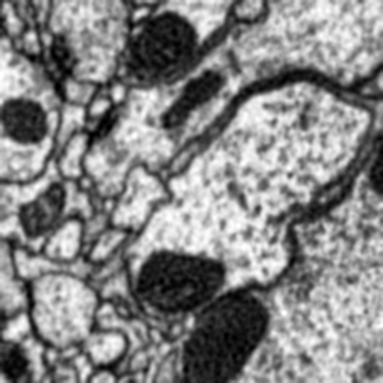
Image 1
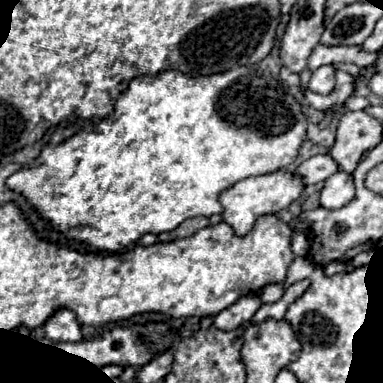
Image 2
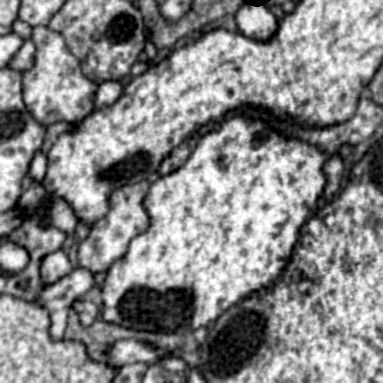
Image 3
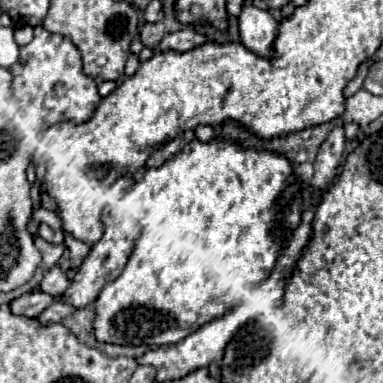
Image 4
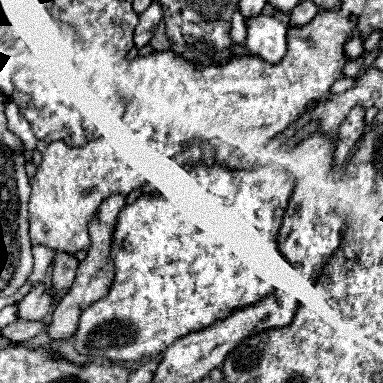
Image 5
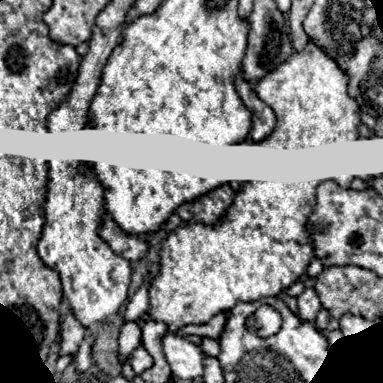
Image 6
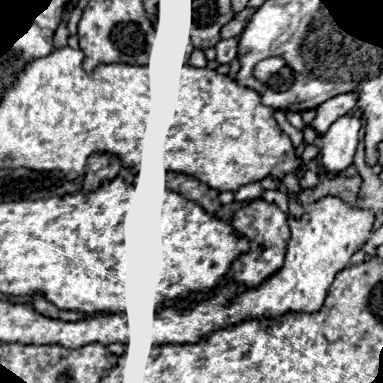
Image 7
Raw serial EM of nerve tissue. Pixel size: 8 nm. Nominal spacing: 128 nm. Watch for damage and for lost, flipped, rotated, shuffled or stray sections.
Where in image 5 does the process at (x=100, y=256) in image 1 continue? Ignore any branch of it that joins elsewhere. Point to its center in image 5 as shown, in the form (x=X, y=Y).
(x=10, y=314)

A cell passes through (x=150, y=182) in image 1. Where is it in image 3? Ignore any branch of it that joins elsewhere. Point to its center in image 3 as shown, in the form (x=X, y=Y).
(x=109, y=239)

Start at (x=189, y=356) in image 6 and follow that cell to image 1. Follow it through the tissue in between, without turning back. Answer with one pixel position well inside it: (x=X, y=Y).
(x=253, y=7)

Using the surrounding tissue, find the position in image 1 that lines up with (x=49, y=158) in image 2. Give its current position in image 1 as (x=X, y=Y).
(x=335, y=161)

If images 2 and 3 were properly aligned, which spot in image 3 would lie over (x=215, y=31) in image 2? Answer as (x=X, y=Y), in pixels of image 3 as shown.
(x=239, y=346)

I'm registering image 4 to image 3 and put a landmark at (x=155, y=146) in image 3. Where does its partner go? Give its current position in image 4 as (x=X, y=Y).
(x=149, y=141)

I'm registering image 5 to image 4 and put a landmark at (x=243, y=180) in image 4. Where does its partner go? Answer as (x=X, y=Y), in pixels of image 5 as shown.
(x=263, y=180)

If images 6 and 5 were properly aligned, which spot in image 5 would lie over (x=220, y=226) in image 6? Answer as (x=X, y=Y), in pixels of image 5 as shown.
(x=191, y=153)

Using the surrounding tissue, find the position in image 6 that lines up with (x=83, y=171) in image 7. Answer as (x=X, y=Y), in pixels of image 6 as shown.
(x=256, y=97)

